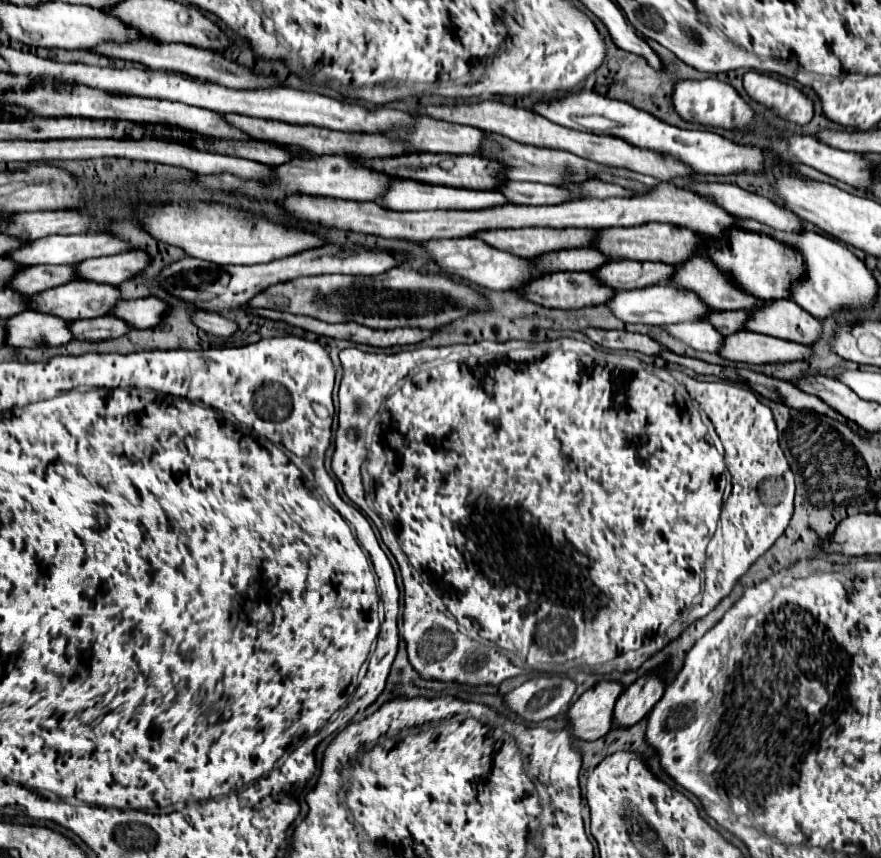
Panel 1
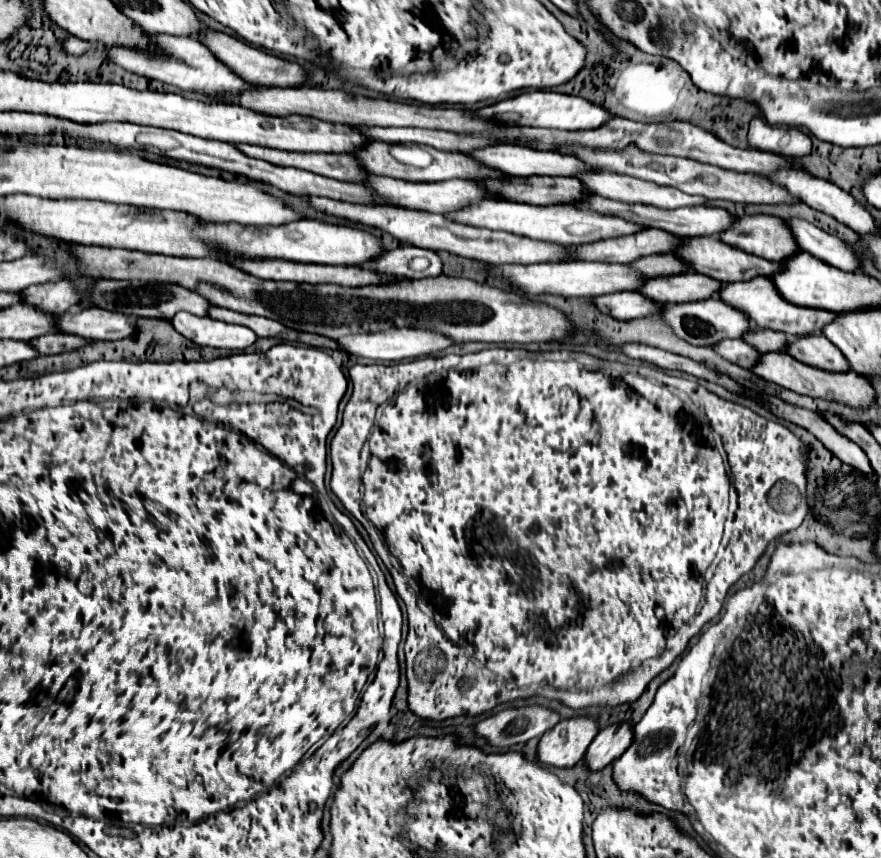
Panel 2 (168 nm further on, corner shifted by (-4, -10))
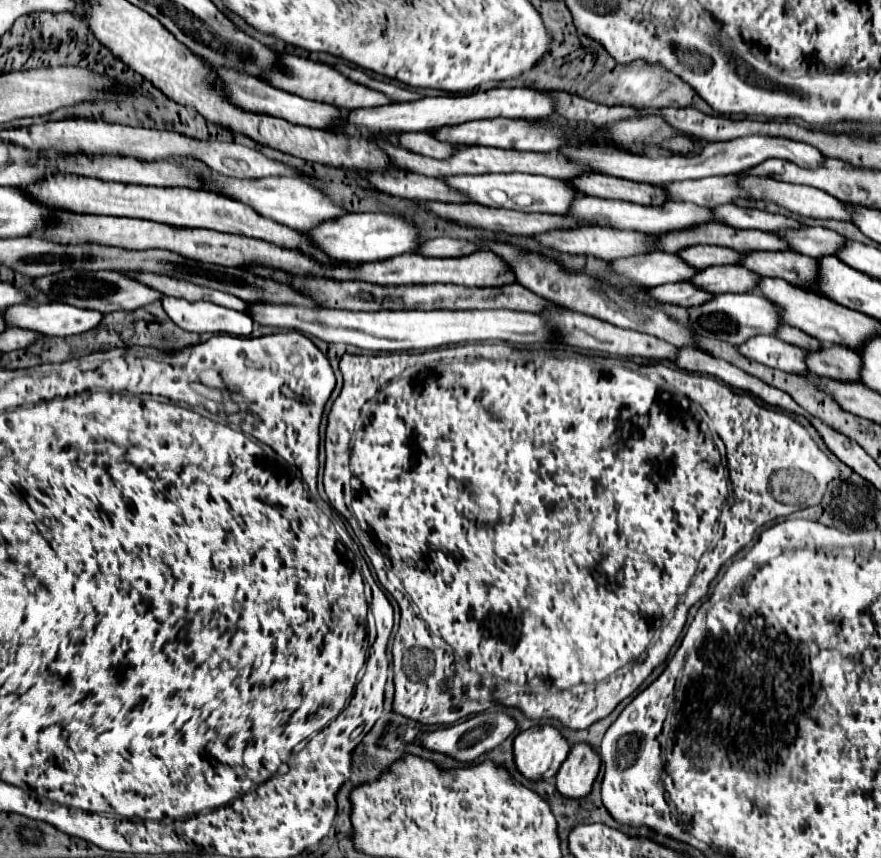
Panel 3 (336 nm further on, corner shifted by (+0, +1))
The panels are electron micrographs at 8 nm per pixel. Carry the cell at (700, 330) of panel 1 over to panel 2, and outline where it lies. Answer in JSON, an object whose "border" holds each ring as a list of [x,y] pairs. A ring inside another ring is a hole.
{"border":[[[722,340],[720,344],[716,344],[714,350],[720,352],[720,356],[724,356],[726,360],[730,360],[746,370],[752,370],[760,358],[760,352],[744,340]]]}

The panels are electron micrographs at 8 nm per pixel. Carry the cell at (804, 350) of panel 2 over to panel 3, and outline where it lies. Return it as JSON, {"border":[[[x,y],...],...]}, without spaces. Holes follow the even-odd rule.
{"border":[[[830,345],[820,347],[816,351],[808,351],[808,369],[814,375],[838,379],[838,381],[858,381],[860,379],[860,357],[856,351]]]}

